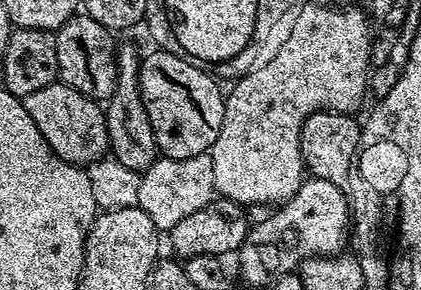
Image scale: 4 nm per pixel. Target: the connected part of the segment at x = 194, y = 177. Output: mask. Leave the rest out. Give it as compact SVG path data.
M206 153L186 159L166 159L158 157L148 169L140 172L139 201L137 206L155 221L158 232L167 233L183 217L199 213L215 198L215 169L211 169L211 157Z

